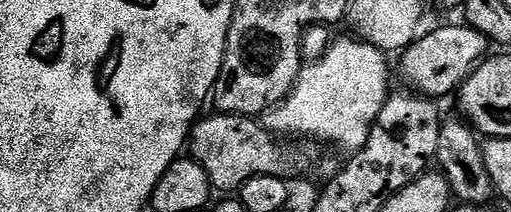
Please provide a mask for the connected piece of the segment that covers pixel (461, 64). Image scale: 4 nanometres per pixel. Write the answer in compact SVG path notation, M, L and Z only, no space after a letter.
M467 23L459 24L444 25L433 33L425 32L399 58L400 73L408 84L405 86L411 87L421 97L441 99L447 93L455 94L460 84L489 56L488 38L471 29Z

